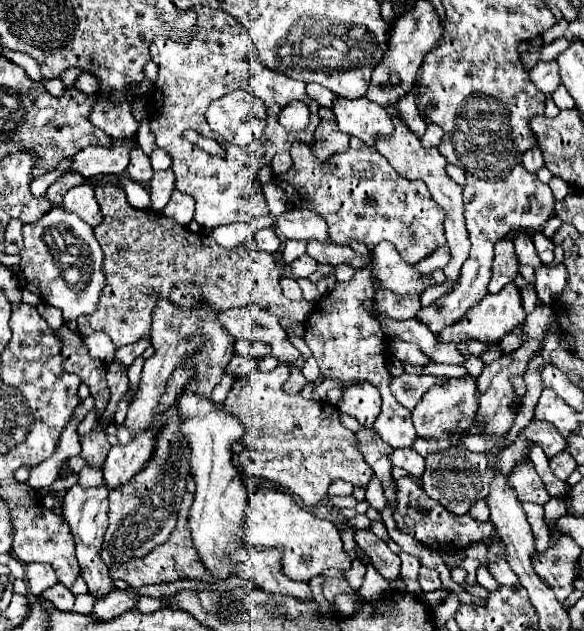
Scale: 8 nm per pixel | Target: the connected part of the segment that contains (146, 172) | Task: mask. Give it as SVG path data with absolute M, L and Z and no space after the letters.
M140 147L132 149L130 151L130 165L126 171L134 181L150 181L150 177L152 177L150 157L144 155L144 151Z

